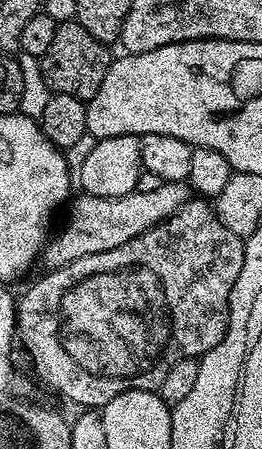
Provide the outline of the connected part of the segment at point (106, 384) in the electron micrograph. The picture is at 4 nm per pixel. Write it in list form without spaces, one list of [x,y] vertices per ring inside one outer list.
[[[194,197],[185,203],[172,217],[157,223],[152,229],[140,233],[140,237],[132,237],[120,249],[108,249],[108,253],[92,253],[88,257],[80,257],[62,267],[47,270],[43,279],[38,279],[27,289],[16,303],[16,335],[26,346],[30,359],[34,362],[34,371],[42,383],[47,383],[54,391],[59,391],[66,399],[79,403],[82,409],[101,409],[112,397],[125,391],[158,391],[164,377],[168,377],[168,369],[181,359],[201,357],[219,343],[226,332],[230,321],[230,294],[236,285],[236,277],[240,277],[240,269],[244,269],[245,242],[232,233],[232,229],[224,229],[218,220],[213,206],[205,198]]]

